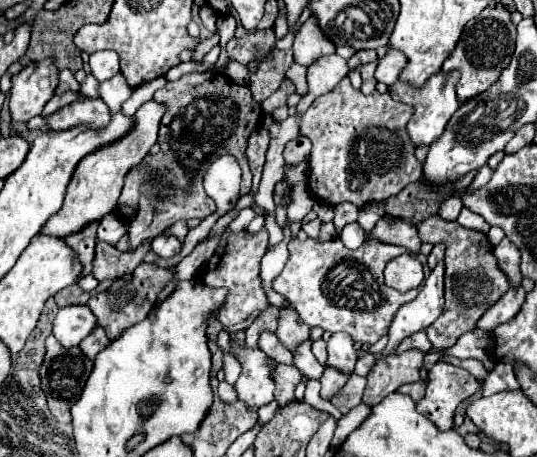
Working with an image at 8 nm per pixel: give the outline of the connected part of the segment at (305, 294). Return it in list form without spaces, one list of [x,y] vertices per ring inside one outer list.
[[[338,237],[324,243],[316,239],[292,239],[288,243],[288,251],[290,255],[286,267],[274,279],[274,291],[286,297],[298,311],[300,319],[310,327],[316,325],[328,329],[330,333],[344,331],[354,341],[372,345],[388,333],[390,323],[402,303],[408,303],[418,295],[418,289],[406,293],[390,289],[382,279],[384,265],[404,253],[404,249],[398,245],[368,237],[362,247],[350,251]]]

